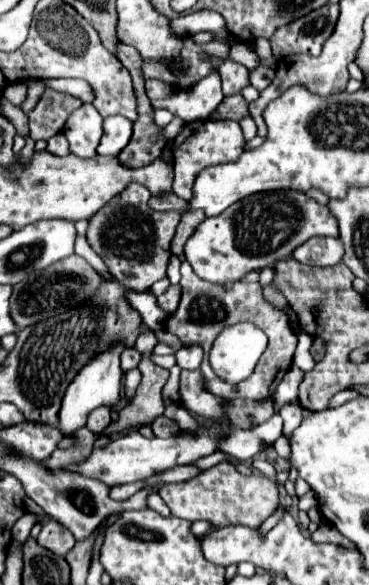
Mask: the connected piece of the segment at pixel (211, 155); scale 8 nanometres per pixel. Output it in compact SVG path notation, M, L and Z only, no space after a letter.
M206 120L206 122L188 122L172 144L174 156L174 194L192 200L192 184L200 170L236 160L244 152L244 136L234 120Z

